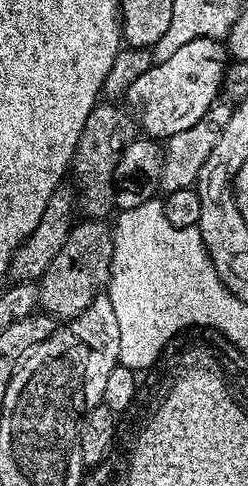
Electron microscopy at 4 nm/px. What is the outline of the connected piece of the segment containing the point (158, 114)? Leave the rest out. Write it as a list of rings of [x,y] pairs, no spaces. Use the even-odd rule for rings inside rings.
[[[198,38],[189,40],[182,48],[177,48],[173,56],[164,62],[155,62],[127,90],[125,102],[135,109],[139,126],[144,135],[156,140],[166,140],[197,124],[201,116],[209,112],[220,97],[223,73],[229,63],[229,51],[218,38]]]

